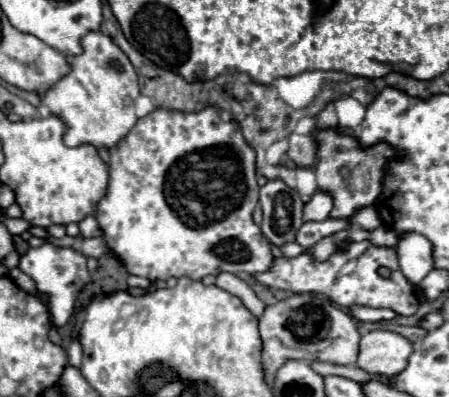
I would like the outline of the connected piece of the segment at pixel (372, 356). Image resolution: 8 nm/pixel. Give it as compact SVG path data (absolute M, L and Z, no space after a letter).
M370 331L360 341L356 367L376 377L396 377L408 365L412 343L392 331Z

